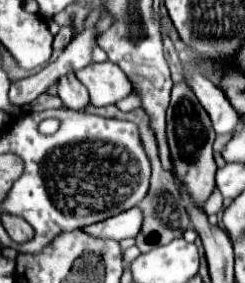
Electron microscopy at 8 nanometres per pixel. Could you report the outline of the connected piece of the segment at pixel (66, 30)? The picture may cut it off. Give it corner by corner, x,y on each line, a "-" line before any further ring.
62,27
58,31
58,35
54,37
54,49
64,49
72,39
72,29
70,27

